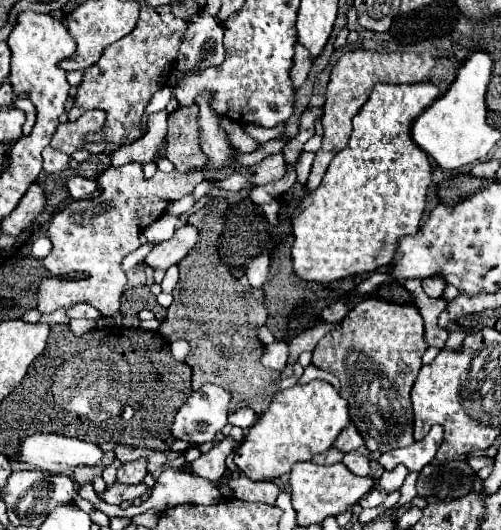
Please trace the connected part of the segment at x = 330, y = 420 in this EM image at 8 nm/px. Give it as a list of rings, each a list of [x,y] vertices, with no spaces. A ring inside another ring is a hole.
[[[310,381],[276,393],[270,409],[256,419],[248,435],[234,453],[234,463],[254,481],[276,479],[292,469],[294,463],[312,459],[330,449],[338,433],[350,423],[348,401],[326,381]]]

